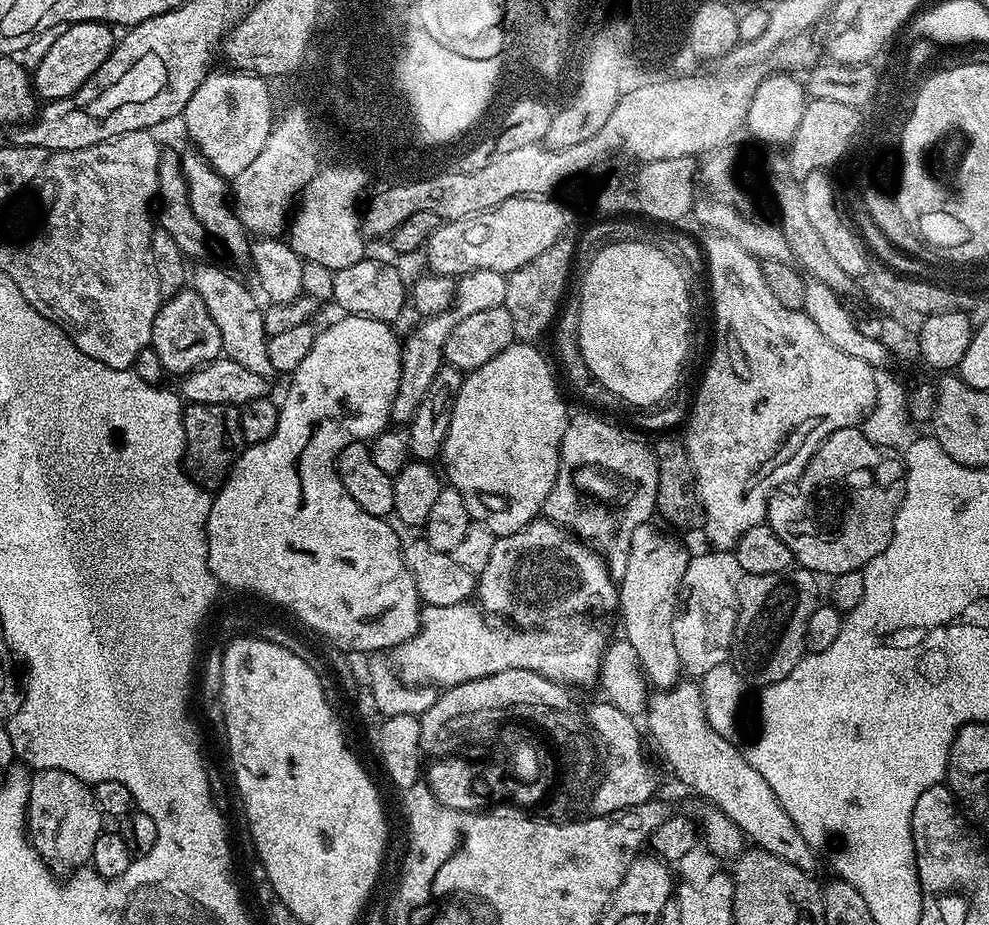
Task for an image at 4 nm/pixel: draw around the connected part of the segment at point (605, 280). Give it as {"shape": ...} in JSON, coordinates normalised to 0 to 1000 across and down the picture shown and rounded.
{"shape":[[[625,262],[612,268],[602,269],[601,276],[603,278],[596,283],[595,291],[590,294],[590,304],[586,307],[586,325],[584,325],[584,332],[587,335],[587,350],[584,352],[584,361],[586,362],[588,387],[592,388],[593,396],[599,401],[602,411],[613,422],[619,424],[624,434],[626,431],[632,432],[633,436],[640,437],[643,441],[651,441],[647,443],[658,442],[658,437],[664,436],[663,438],[666,438],[668,435],[674,434],[685,423],[684,414],[688,411],[688,401],[691,400],[692,388],[696,385],[696,358],[700,355],[700,324],[696,321],[696,303],[692,299],[691,292],[679,282],[683,280],[662,264]]]}

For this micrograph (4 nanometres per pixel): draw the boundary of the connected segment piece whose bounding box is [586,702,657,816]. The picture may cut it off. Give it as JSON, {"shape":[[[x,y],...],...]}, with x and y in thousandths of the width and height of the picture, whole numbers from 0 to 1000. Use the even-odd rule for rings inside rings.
{"shape":[[[606,759],[594,764],[595,778],[599,788],[607,796],[607,800],[615,808],[617,829],[615,843],[611,843],[611,852],[607,852],[607,861],[603,861],[603,874],[615,882],[626,880],[634,875],[654,869],[664,859],[663,835],[657,823],[651,818],[651,804],[647,801],[647,791],[643,788],[644,779],[638,774],[629,772],[625,763],[614,759]]]}

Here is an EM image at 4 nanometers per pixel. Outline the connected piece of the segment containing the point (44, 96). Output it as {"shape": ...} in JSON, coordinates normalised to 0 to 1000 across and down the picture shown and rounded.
{"shape":[[[88,22],[82,26],[68,27],[62,34],[59,45],[47,54],[47,63],[38,67],[34,76],[34,98],[41,109],[62,108],[68,104],[74,104],[107,67],[107,63],[113,57],[115,46],[114,31],[100,22]]]}

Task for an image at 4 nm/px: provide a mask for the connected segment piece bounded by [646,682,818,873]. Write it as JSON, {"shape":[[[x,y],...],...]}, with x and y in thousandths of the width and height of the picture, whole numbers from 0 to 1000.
{"shape":[[[687,737],[679,744],[660,747],[655,755],[653,766],[655,791],[659,795],[660,802],[667,808],[672,824],[679,829],[680,837],[698,855],[713,861],[719,872],[730,876],[730,880],[734,880],[734,884],[738,884],[738,889],[747,893],[753,905],[763,916],[791,928],[796,934],[807,936],[812,943],[824,944],[827,925],[815,910],[815,906],[811,906],[811,897],[807,897],[807,893],[803,893],[799,880],[795,880],[795,876],[791,871],[791,867],[787,867],[783,854],[779,854],[779,845],[775,845],[775,841],[770,841],[770,837],[766,837],[766,832],[762,832],[762,828],[758,828],[755,816],[749,810],[747,813],[740,805],[742,803],[739,799],[726,794],[726,790],[718,785],[714,776],[708,741],[704,737],[698,738],[701,739]]]}

